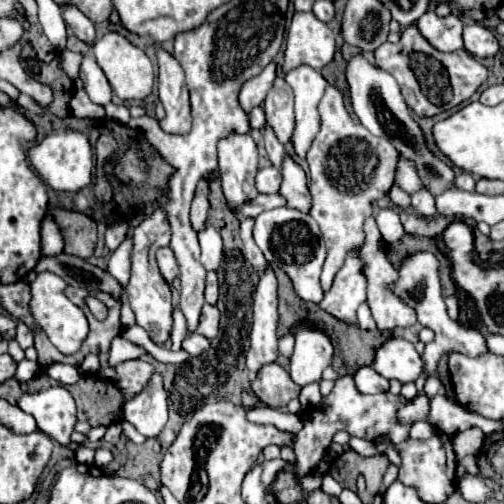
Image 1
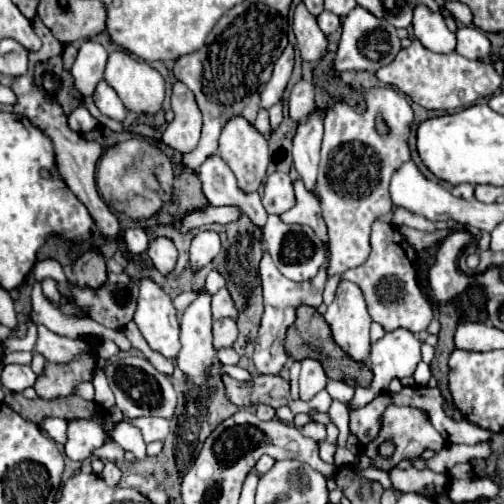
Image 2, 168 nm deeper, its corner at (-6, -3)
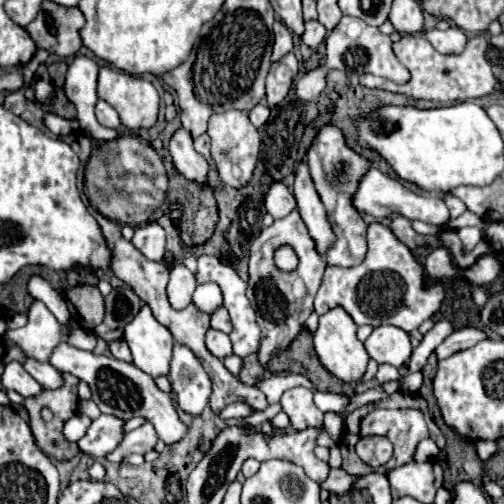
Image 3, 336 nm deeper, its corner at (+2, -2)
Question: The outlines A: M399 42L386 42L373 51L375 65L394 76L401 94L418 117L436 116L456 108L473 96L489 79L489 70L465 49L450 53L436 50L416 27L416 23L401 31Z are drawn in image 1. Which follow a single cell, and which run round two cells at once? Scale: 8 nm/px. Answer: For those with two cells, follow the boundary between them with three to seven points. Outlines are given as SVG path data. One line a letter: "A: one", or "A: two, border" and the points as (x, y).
A: one

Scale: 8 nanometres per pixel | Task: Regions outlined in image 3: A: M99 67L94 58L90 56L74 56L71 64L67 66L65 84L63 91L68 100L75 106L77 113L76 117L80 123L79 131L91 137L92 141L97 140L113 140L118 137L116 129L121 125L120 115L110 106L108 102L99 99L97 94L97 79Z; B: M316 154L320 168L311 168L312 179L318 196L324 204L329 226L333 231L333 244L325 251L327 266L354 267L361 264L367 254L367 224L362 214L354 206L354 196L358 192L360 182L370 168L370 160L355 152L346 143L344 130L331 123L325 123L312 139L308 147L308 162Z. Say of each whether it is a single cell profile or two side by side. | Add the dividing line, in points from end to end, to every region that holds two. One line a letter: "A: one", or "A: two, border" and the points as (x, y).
A: two, border (99, 99), (94, 106), (96, 118), (103, 125), (115, 129)
B: one

